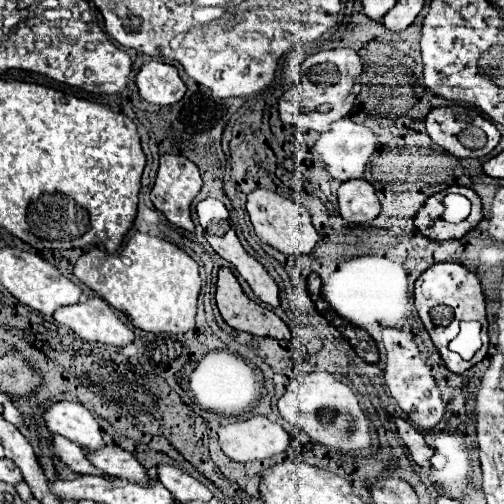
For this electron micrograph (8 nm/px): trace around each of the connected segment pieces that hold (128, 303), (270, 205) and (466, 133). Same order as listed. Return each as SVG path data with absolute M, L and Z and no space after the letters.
M134 234L126 246L120 246L112 254L92 248L74 264L74 276L144 332L182 334L196 328L196 300L200 294L198 264L168 240Z
M254 190L248 194L246 210L250 214L250 222L258 234L258 238L282 254L310 254L316 242L320 240L316 228L310 222L310 214L302 204L296 204L290 198L278 196L268 190Z
M458 104L434 108L426 116L426 130L440 148L444 148L446 152L450 152L452 156L458 156L458 158L482 158L482 156L490 154L500 142L500 132L490 120L486 120L478 112L466 110Z

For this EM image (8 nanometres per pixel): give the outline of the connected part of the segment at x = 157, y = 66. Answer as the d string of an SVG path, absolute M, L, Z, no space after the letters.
M152 60L142 66L136 76L136 86L140 96L152 104L176 104L186 94L186 84L182 82L176 66Z

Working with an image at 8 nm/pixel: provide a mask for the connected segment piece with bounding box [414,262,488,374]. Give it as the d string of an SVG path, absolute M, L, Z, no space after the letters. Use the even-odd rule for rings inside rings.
M448 262L448 264L432 264L432 268L428 268L416 280L416 284L414 284L414 300L416 300L418 316L420 316L420 320L424 324L424 328L428 330L434 346L438 348L438 352L440 352L440 356L442 356L442 360L444 360L448 370L452 370L456 374L462 374L464 370L472 368L476 362L480 362L486 356L486 350L488 350L486 326L484 326L484 344L474 354L472 360L462 360L458 354L448 350L448 342L452 340L452 336L456 332L452 330L452 326L446 326L446 324L450 324L452 320L458 320L458 322L460 320L486 320L486 296L484 296L478 272L474 272L474 270L470 270L470 268L462 266L462 264L452 264L452 262ZM438 304L446 304L446 306L438 306ZM452 308L454 308L454 312L452 312ZM436 324L442 324L442 326L436 326Z

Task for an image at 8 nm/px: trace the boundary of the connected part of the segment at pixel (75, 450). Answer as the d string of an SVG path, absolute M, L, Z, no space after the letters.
M52 434L52 450L58 454L58 458L60 458L66 466L70 466L70 468L72 468L74 472L78 472L78 474L104 476L98 468L94 468L94 466L86 460L82 448L76 446L76 444L72 444L70 440L64 440L64 436Z

